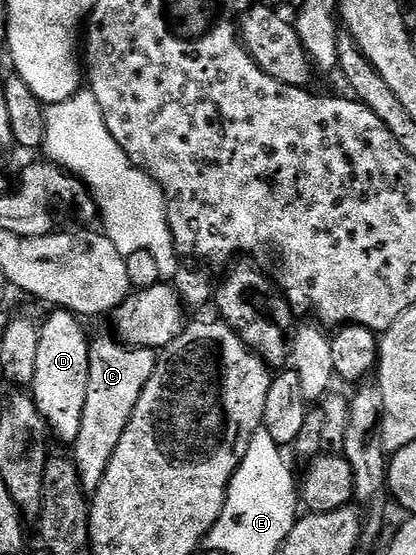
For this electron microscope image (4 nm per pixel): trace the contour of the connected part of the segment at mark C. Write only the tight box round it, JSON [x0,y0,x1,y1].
[71,337,158,494]

